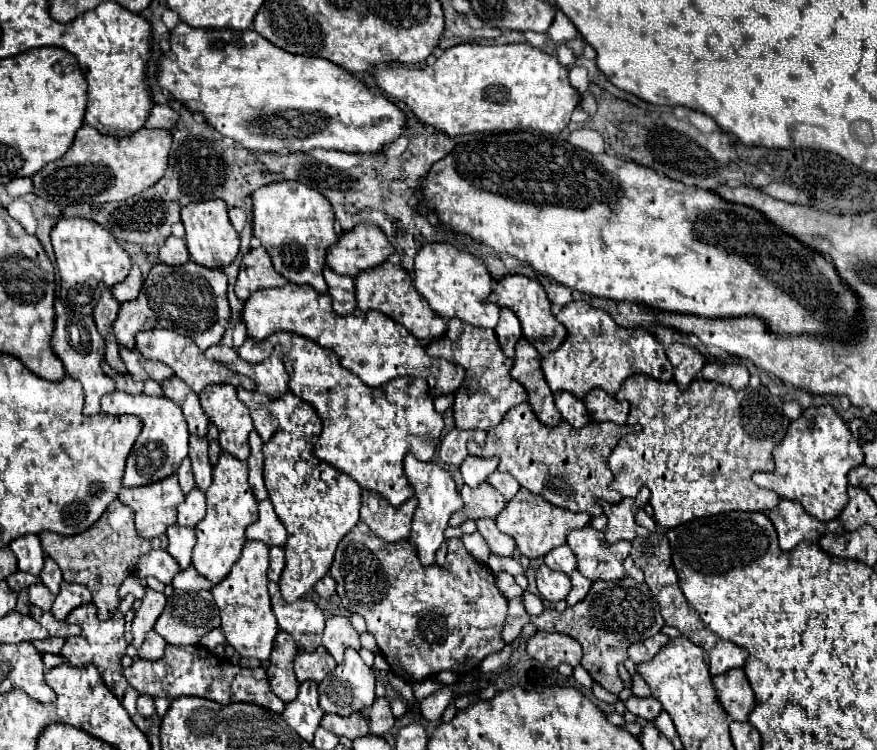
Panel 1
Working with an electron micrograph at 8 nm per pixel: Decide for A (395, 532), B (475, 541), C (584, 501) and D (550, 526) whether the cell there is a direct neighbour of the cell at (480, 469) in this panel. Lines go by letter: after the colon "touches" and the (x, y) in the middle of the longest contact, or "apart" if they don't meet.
A: apart
B: apart
C: touches (498, 459)
D: apart

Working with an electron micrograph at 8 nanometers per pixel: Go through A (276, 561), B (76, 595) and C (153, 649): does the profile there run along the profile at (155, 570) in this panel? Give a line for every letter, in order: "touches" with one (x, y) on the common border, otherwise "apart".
A: apart
B: apart
C: apart

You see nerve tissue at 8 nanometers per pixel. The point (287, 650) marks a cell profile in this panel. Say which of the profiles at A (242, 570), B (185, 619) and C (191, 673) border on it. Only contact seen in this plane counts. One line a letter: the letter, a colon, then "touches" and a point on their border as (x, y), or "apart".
A: touches (273, 644)
B: apart
C: touches (271, 688)

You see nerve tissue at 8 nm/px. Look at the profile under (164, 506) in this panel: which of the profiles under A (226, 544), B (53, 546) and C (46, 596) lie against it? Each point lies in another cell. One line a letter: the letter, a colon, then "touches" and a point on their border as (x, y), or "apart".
A: apart
B: touches (134, 522)
C: apart

